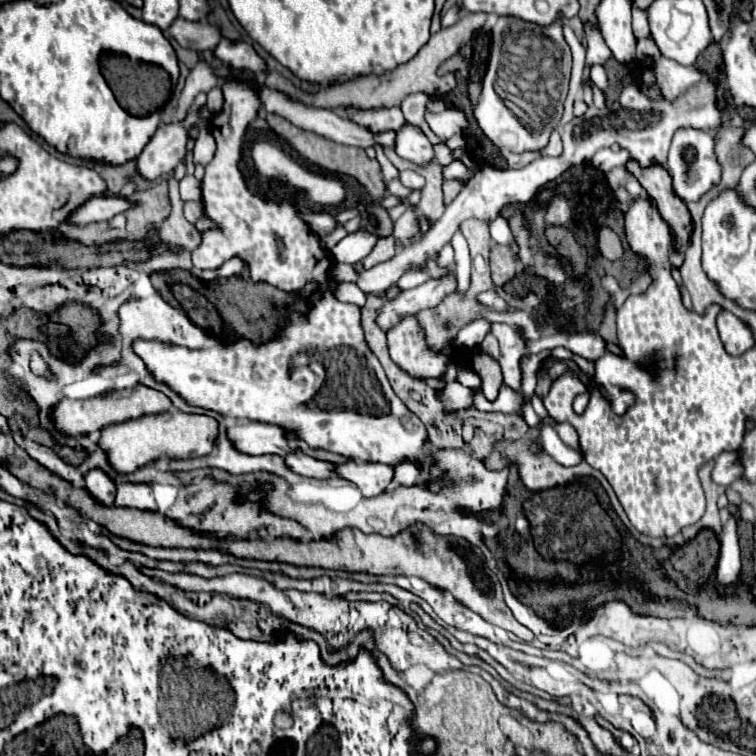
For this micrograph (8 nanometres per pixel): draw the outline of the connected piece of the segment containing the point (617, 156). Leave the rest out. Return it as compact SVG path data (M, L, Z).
M601 149L601 151L595 153L595 157L593 157L591 163L593 163L597 169L601 169L601 171L611 171L611 169L615 169L615 167L625 167L629 159L631 159L631 155L629 155L627 149L621 149L621 151L617 151L617 153L611 151L611 149Z

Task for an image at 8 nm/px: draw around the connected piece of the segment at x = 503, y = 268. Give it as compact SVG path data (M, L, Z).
M491 245L491 273L493 281L503 287L519 269L519 247L517 245Z

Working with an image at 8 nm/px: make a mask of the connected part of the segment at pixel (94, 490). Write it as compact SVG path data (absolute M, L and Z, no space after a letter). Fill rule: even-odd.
M91 469L87 475L85 475L85 481L87 481L87 491L103 505L113 505L115 501L115 483L113 479L103 471L103 469Z

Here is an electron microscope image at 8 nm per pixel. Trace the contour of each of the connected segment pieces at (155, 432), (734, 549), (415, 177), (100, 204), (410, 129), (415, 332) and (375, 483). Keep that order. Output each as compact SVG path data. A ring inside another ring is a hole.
M179 409L173 411L161 411L155 415L143 415L133 421L125 421L113 427L103 429L103 435L99 439L99 445L107 451L109 463L119 473L133 473L139 467L145 467L147 463L153 463L157 457L201 457L209 455L219 439L219 423L217 419L209 415L197 415L197 413L183 413Z
M733 515L725 523L725 531L721 533L721 557L717 563L717 579L723 585L733 583L739 577L741 571L741 559L739 559L739 543L737 537L733 537Z
M401 171L399 179L409 189L423 189L423 185L425 185L425 179L419 173L415 173L415 171Z
M125 197L91 199L89 203L85 203L85 207L79 207L77 211L73 211L69 221L77 223L77 225L87 225L87 223L93 223L93 221L107 221L117 213L129 211L133 205L139 205L139 203L131 203Z
M405 123L399 131L395 131L395 153L417 165L427 165L435 157L425 133L411 123Z
M405 315L387 331L391 359L413 379L441 379L451 359L427 345L427 337L415 315Z
M347 461L345 465L337 465L339 477L355 483L365 497L377 497L389 489L395 479L395 467L385 463L357 463Z

